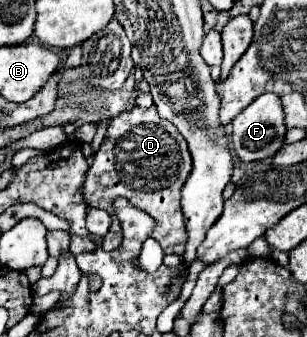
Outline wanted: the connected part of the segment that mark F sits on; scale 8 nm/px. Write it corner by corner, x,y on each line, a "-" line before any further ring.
263,93
233,119
233,147
241,161
261,161
273,157
287,135
283,121
283,105
275,93

